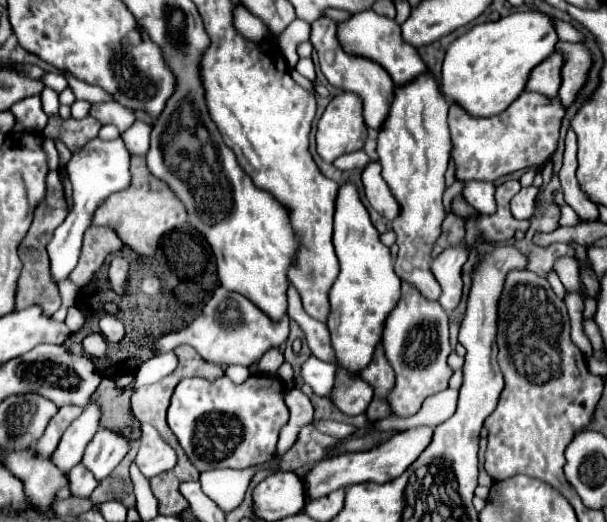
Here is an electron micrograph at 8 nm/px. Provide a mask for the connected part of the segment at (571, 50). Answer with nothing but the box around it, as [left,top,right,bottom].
[555,40,591,106]

